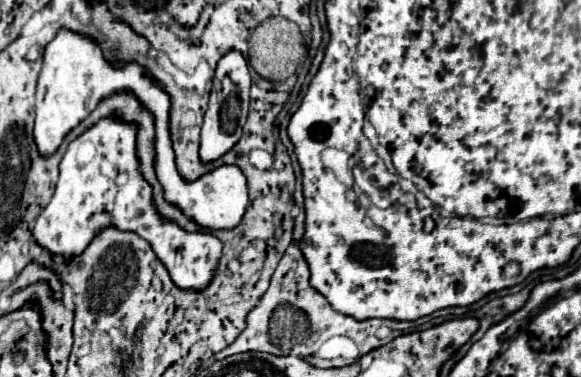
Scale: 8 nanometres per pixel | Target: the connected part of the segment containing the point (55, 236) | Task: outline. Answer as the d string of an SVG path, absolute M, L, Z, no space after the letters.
M113 115L103 117L67 145L59 163L59 181L53 199L37 217L33 237L49 253L69 259L81 253L93 235L107 225L135 231L147 239L167 267L173 283L181 289L207 287L221 257L221 241L217 237L203 231L185 231L175 221L159 215L153 203L153 187L139 171L137 125L117 121Z

